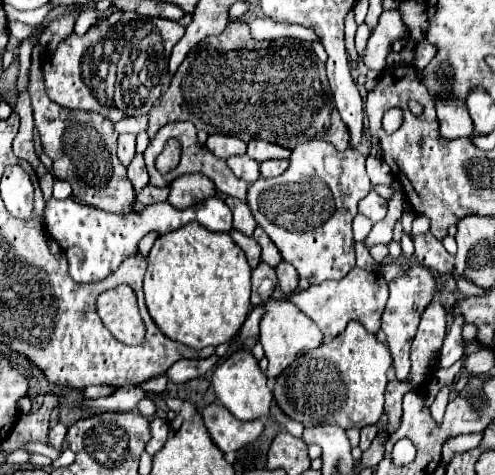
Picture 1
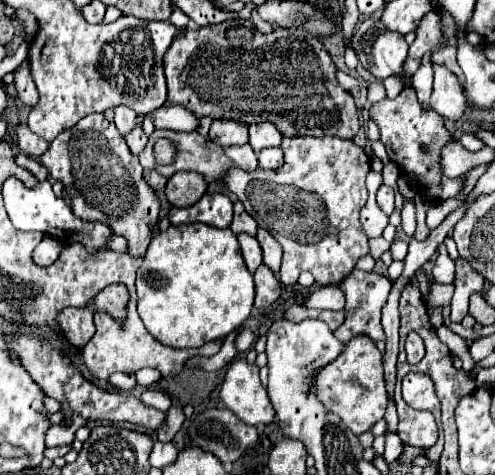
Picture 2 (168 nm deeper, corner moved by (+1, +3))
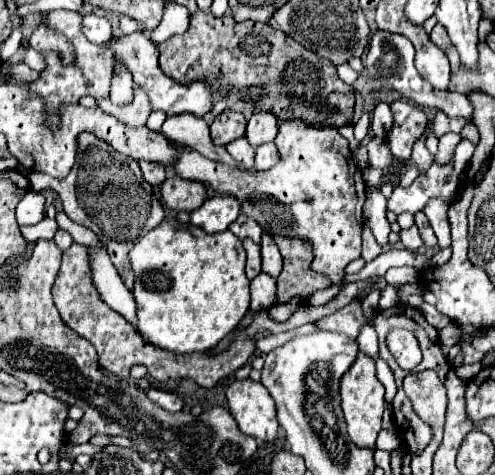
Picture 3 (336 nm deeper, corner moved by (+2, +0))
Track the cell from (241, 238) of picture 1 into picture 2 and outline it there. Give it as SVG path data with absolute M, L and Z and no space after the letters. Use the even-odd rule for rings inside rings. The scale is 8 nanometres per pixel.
M240 233L240 235L238 235L238 241L240 241L240 247L242 247L244 263L246 263L248 271L254 273L254 271L260 267L260 263L262 263L262 249L260 249L256 237L252 237L252 235Z

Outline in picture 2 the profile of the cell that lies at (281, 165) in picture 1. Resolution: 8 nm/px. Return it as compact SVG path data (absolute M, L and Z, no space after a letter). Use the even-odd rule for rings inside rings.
M272 147L272 149L262 149L258 153L258 167L260 169L278 169L282 165L282 149Z

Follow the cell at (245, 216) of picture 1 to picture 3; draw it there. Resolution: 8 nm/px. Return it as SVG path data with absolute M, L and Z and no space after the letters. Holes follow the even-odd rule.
M239 214L239 218L229 226L229 230L237 236L237 238L251 238L253 242L257 242L259 244L259 240L261 240L261 234L263 234L263 230L261 230L261 226L253 220L253 218L249 218L249 216L245 216L245 214Z

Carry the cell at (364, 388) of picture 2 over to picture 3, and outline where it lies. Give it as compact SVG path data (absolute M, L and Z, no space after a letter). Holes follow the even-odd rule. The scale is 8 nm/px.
M359 352L357 360L351 364L351 368L343 374L341 386L341 408L345 414L345 422L349 426L349 436L359 448L375 448L375 438L381 430L381 416L385 410L385 388L375 376L375 360L367 354Z

